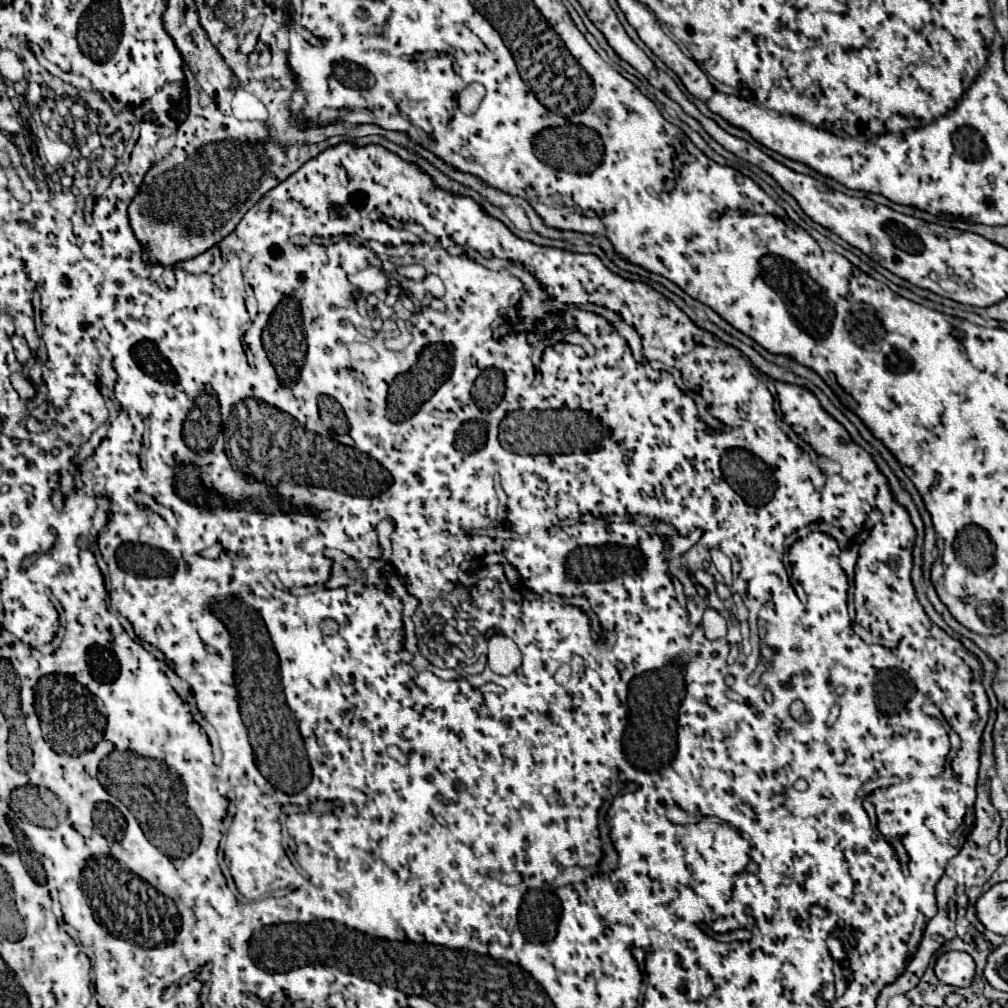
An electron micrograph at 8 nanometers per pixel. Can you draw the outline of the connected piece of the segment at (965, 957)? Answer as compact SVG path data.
M945 952L935 964L935 974L941 982L957 988L965 988L975 978L975 962L967 952Z

